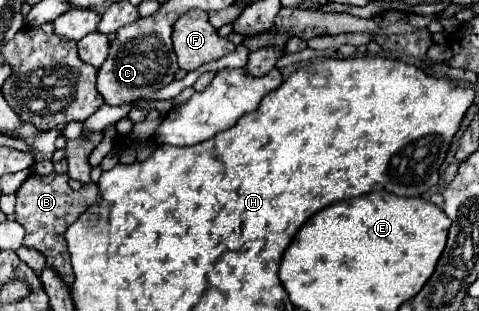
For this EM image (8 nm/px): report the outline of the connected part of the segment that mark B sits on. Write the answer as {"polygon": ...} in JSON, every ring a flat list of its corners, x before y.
{"polygon":[[30,174,24,184,16,192,16,222,24,226,26,236,24,236,24,246,34,248,46,256,46,264,68,284,68,288,74,282,74,272,70,266,70,256,64,240,64,232,68,230,70,224,78,220,82,212,86,212,88,206,92,206,98,198,98,186,94,182,84,184,80,190,72,190,68,186,68,174,48,174,48,176,38,176]]}

